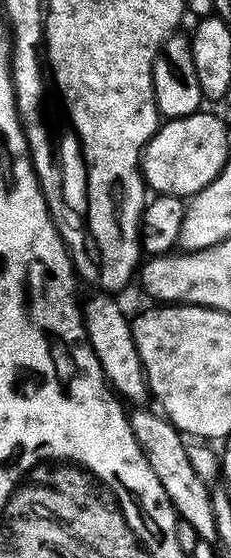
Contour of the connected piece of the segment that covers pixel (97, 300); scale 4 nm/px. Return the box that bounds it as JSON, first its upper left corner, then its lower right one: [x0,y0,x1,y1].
[83,293,150,405]

